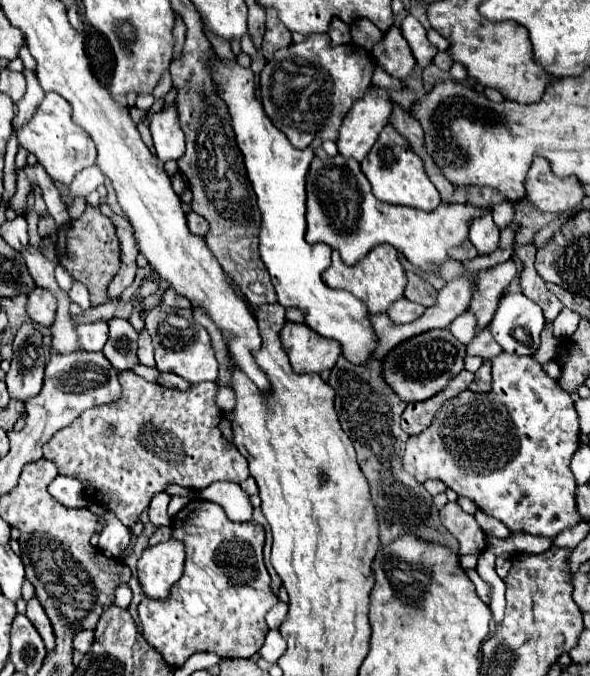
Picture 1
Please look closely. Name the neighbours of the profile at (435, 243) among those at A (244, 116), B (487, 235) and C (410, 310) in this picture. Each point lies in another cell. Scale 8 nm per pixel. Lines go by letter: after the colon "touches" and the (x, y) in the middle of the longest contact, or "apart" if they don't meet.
A: touches (305, 212)
B: touches (475, 219)
C: apart

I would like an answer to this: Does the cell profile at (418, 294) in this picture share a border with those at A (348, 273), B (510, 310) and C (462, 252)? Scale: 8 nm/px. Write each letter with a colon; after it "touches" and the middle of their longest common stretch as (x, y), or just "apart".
A: touches (406, 283)
B: apart
C: apart

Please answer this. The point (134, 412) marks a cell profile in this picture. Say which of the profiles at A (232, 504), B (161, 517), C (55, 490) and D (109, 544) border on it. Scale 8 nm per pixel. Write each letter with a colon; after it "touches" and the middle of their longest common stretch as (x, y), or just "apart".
A: touches (217, 481)
B: touches (153, 497)
C: touches (80, 483)
D: touches (119, 519)

